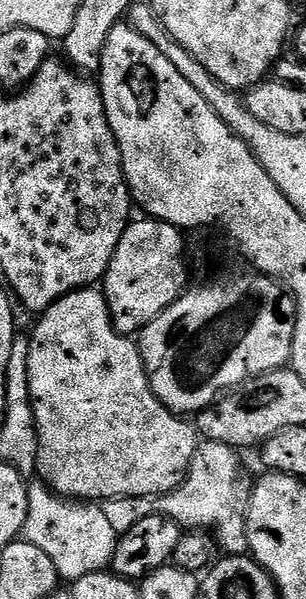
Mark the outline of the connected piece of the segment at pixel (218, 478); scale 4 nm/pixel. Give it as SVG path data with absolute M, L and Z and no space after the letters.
M203 441L191 460L187 477L171 493L162 497L114 497L102 502L103 510L113 531L127 533L142 517L159 513L170 517L179 526L191 531L210 531L218 548L227 555L243 555L247 548L247 499L249 485L243 482L243 469L239 466L240 454L225 443Z

